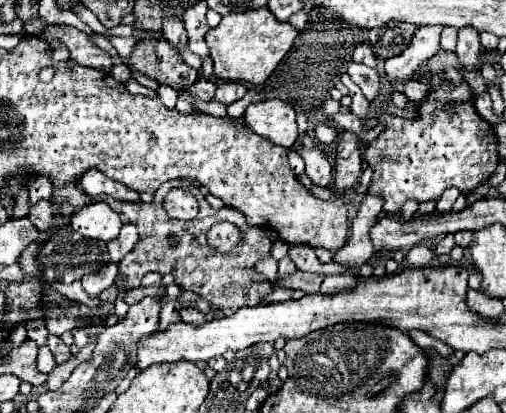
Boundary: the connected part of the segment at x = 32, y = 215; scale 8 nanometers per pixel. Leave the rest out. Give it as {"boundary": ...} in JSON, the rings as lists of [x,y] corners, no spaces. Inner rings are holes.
{"boundary":[[[39,201],[39,203],[31,205],[27,217],[31,219],[31,223],[33,223],[39,231],[47,231],[49,225],[53,223],[53,211],[51,211],[49,201]]]}

